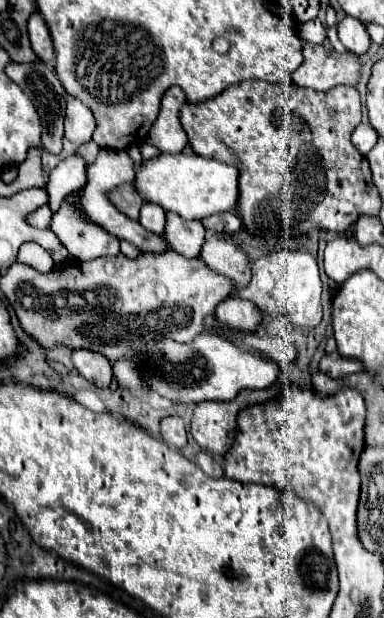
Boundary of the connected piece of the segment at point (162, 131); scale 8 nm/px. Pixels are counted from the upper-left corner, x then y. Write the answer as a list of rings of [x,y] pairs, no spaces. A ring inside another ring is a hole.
[[[178,86],[170,88],[162,98],[160,114],[148,132],[148,142],[156,146],[160,152],[180,154],[188,142],[178,120],[178,112],[182,104],[186,104],[186,96]]]

